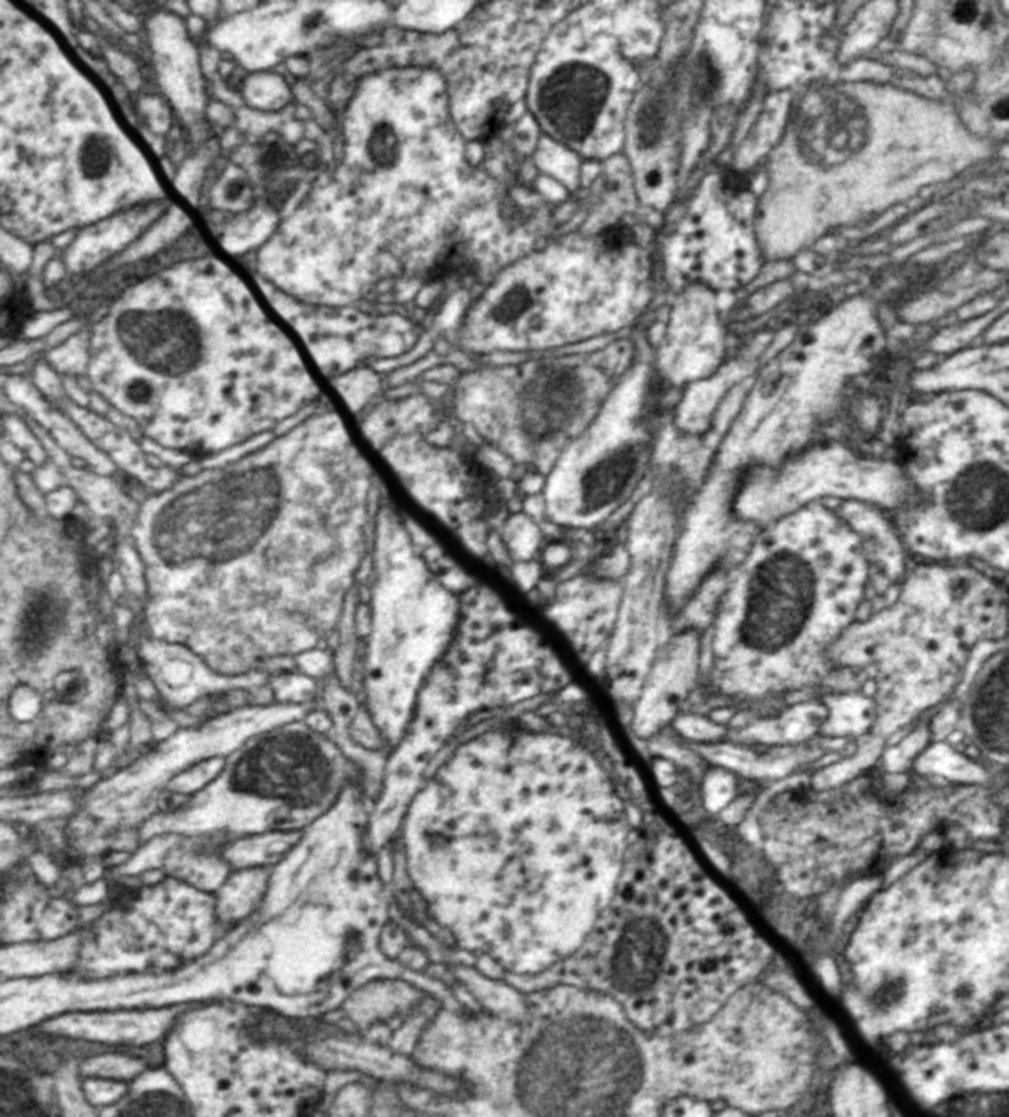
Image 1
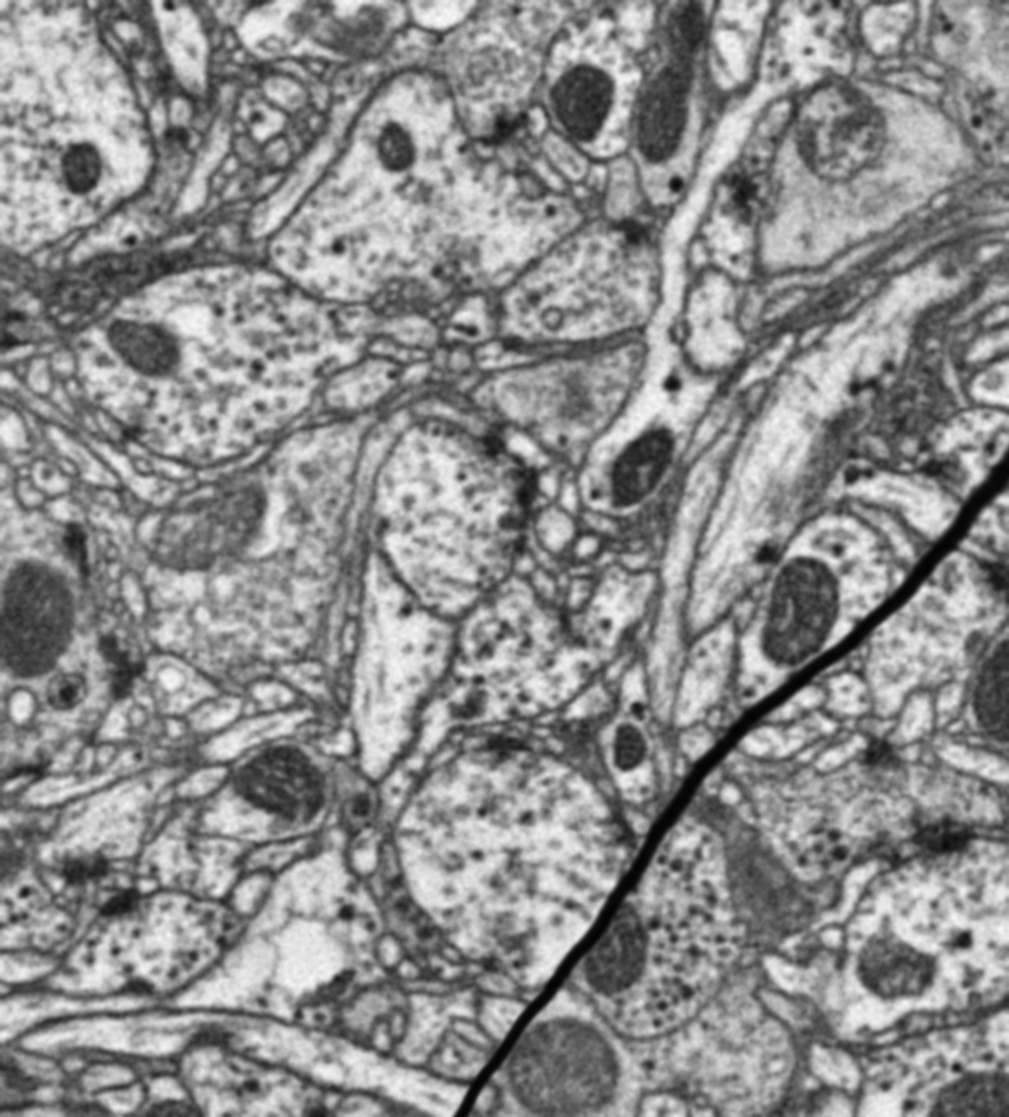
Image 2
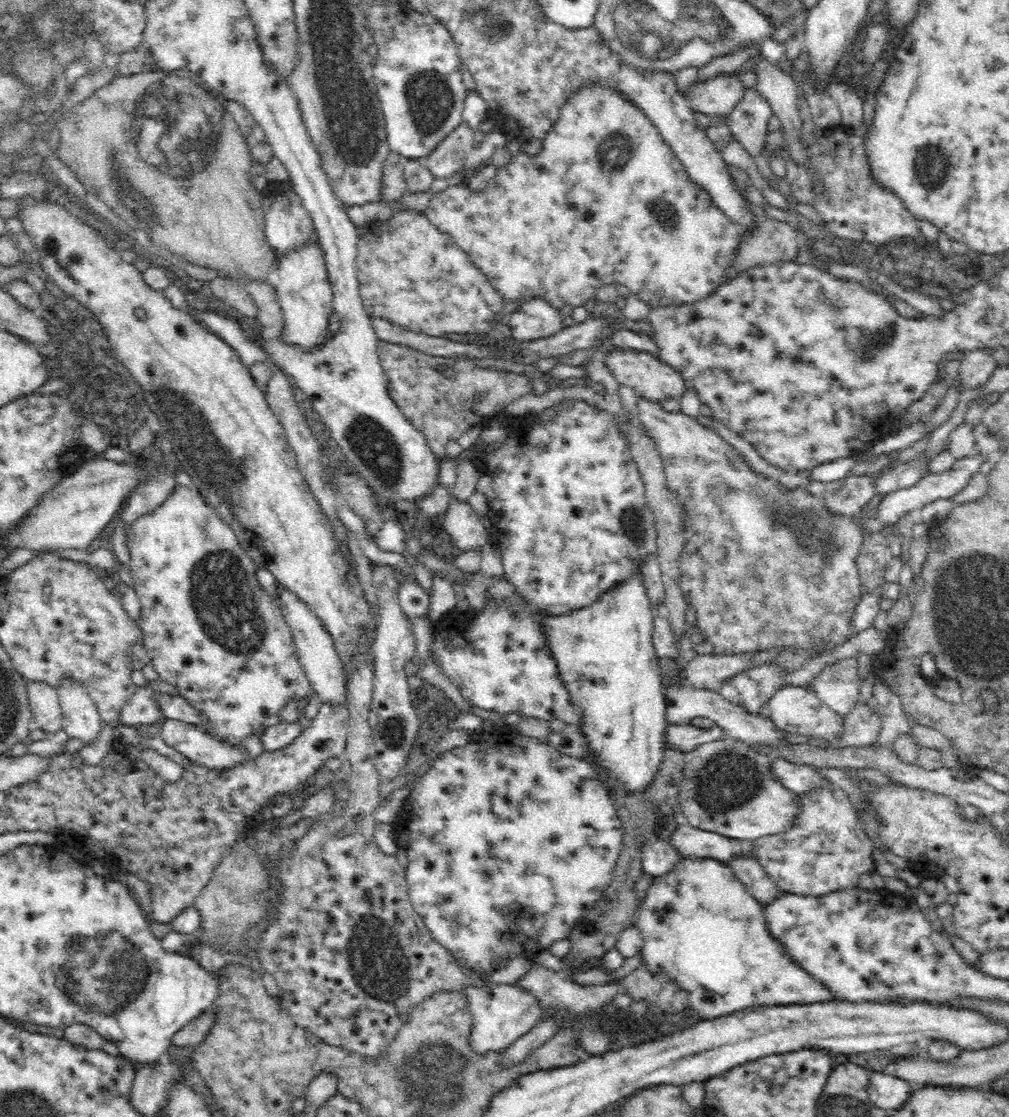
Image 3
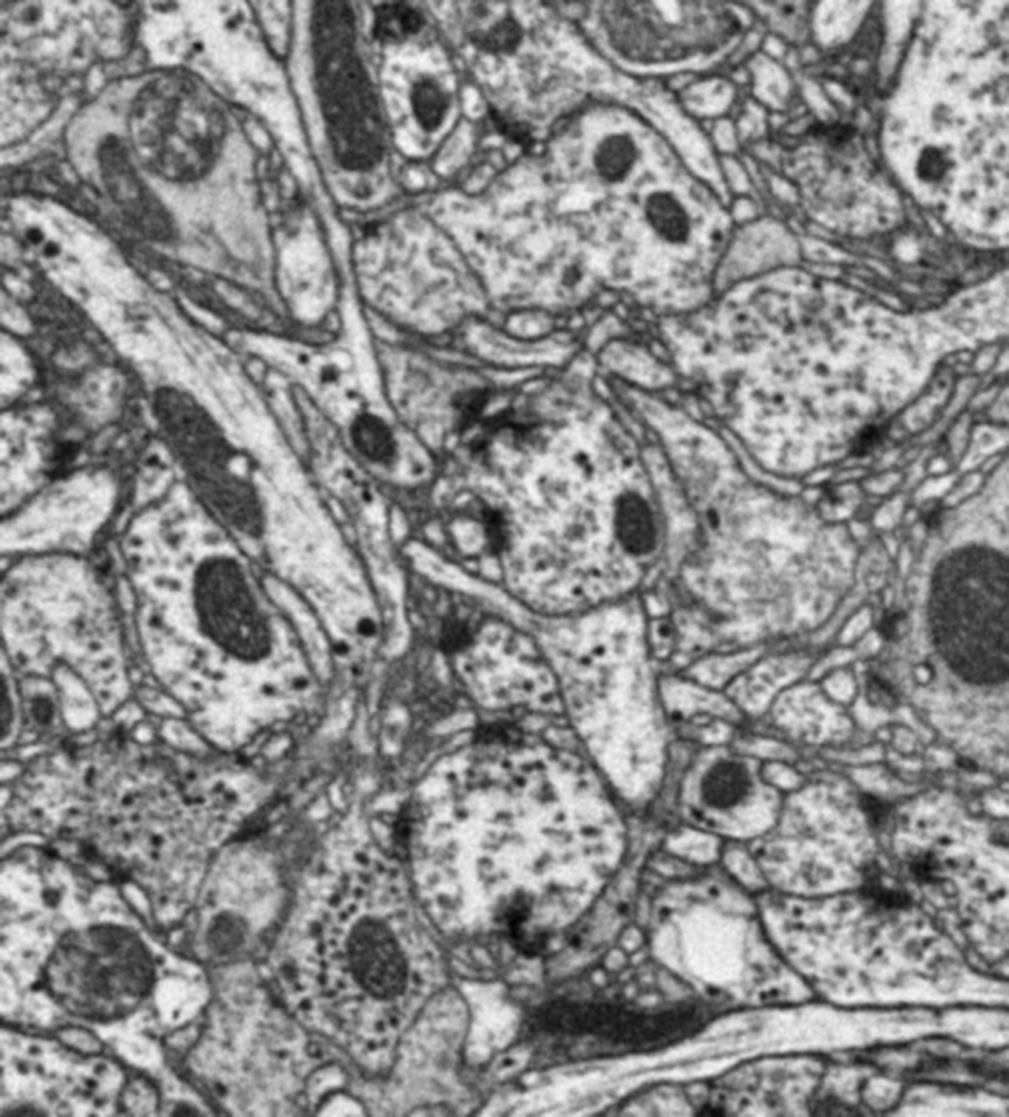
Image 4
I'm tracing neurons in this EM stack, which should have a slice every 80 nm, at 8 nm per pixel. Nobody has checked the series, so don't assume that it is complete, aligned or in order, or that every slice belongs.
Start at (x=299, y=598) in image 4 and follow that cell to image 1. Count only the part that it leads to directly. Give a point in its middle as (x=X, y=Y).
(x=672, y=676)

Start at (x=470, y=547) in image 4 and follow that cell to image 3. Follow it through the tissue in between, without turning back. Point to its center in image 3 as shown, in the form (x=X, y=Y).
(x=470, y=534)

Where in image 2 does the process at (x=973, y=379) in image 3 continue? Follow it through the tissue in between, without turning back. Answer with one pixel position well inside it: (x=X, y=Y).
(x=37, y=376)

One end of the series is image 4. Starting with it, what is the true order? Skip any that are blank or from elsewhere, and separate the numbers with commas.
4, 3, 2, 1

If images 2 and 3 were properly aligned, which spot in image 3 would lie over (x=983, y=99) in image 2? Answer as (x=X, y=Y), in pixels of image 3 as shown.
(x=35, y=90)

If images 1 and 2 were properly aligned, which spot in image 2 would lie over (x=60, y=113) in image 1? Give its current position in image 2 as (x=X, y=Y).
(x=49, y=124)

